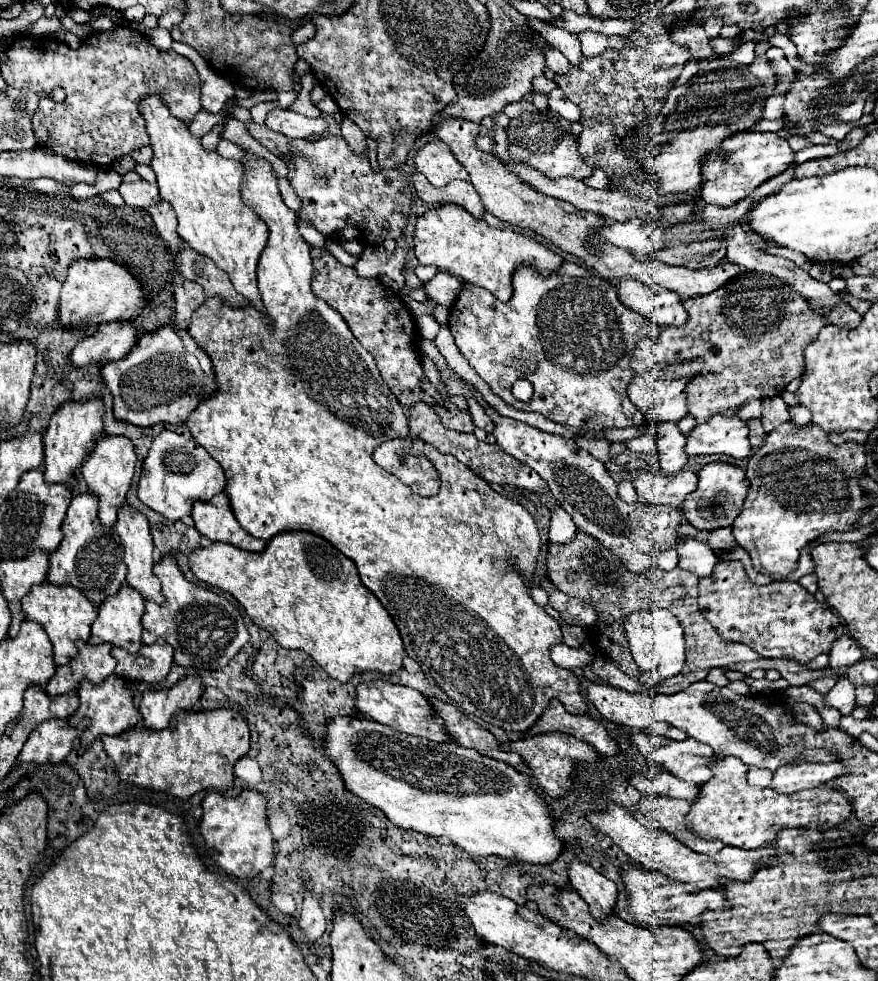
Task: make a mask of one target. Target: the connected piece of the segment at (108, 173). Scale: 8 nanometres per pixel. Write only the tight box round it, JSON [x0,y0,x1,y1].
[94,169,122,193]

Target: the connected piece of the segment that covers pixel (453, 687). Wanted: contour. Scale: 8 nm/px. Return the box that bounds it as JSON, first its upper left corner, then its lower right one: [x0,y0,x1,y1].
[186,149,588,733]

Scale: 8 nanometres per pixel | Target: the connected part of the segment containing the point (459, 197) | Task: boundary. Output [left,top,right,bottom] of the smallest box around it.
[408,171,484,219]

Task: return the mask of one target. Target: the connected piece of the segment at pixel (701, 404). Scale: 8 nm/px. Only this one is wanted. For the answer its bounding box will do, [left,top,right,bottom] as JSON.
[630,271,826,423]

